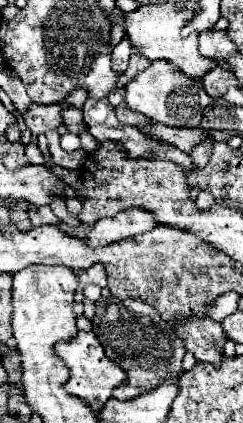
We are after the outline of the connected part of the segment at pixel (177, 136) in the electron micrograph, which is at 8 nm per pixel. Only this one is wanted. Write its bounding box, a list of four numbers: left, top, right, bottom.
[141,124,209,154]

